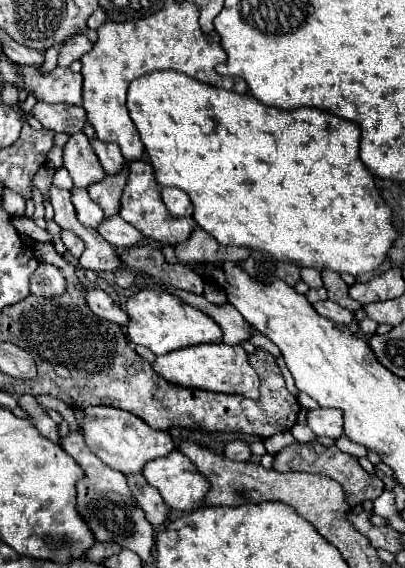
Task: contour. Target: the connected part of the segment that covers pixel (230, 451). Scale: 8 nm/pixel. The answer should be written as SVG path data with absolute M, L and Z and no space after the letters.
M233 440L225 446L225 456L235 460L235 462L245 462L251 458L251 450L249 444L245 440Z

